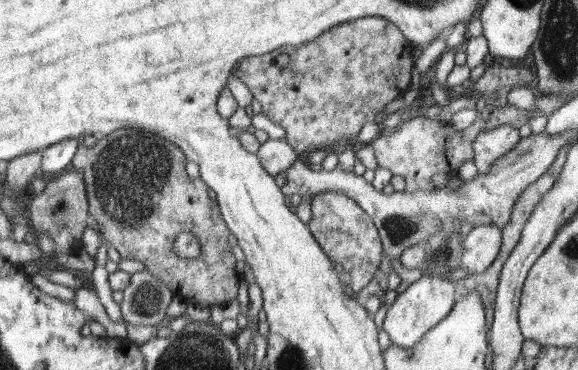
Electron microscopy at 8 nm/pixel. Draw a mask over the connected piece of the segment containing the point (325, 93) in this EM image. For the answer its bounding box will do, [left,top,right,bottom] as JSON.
[236,16,419,157]

